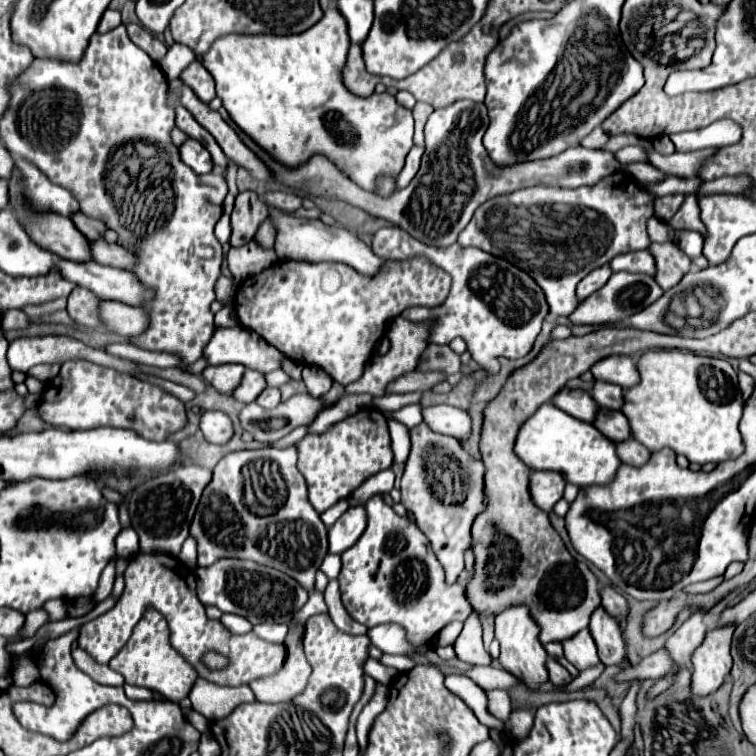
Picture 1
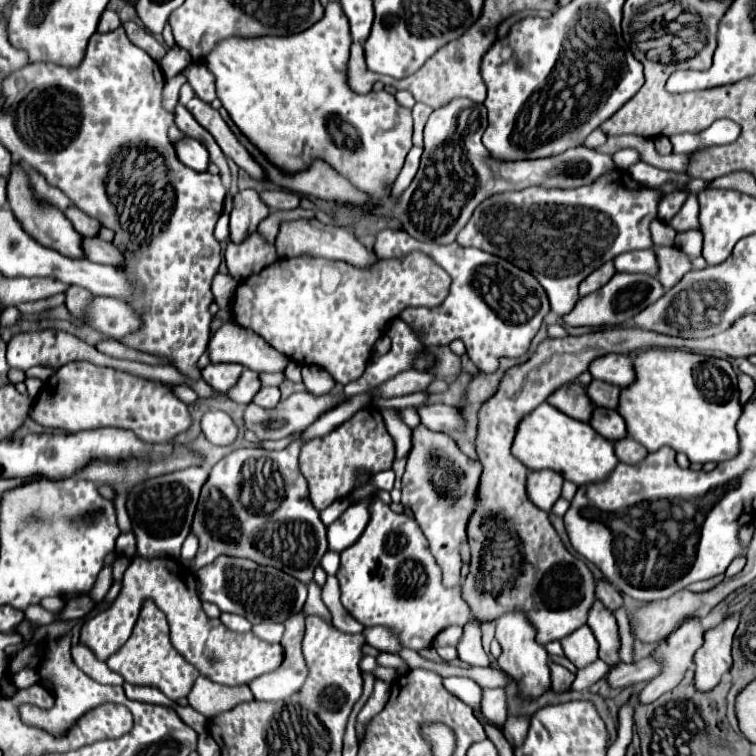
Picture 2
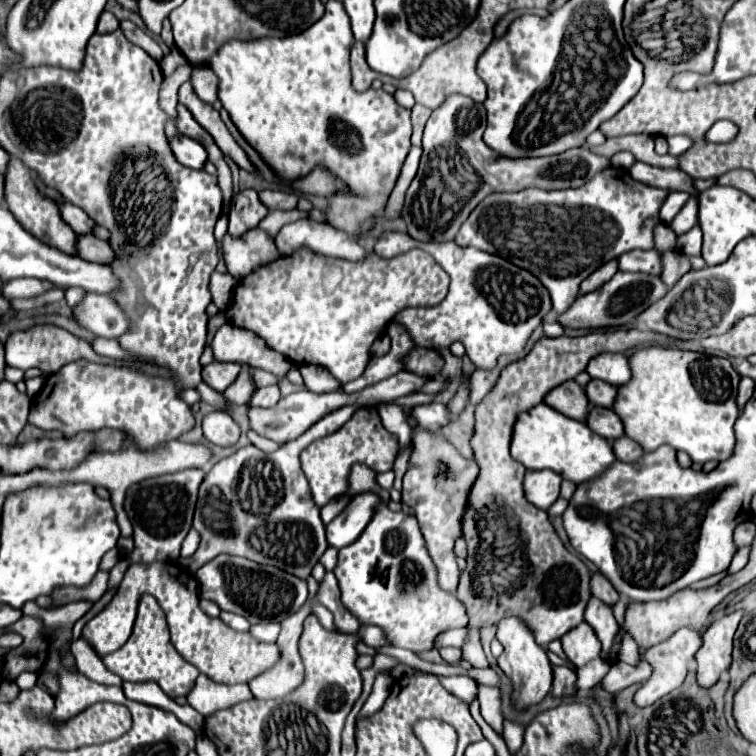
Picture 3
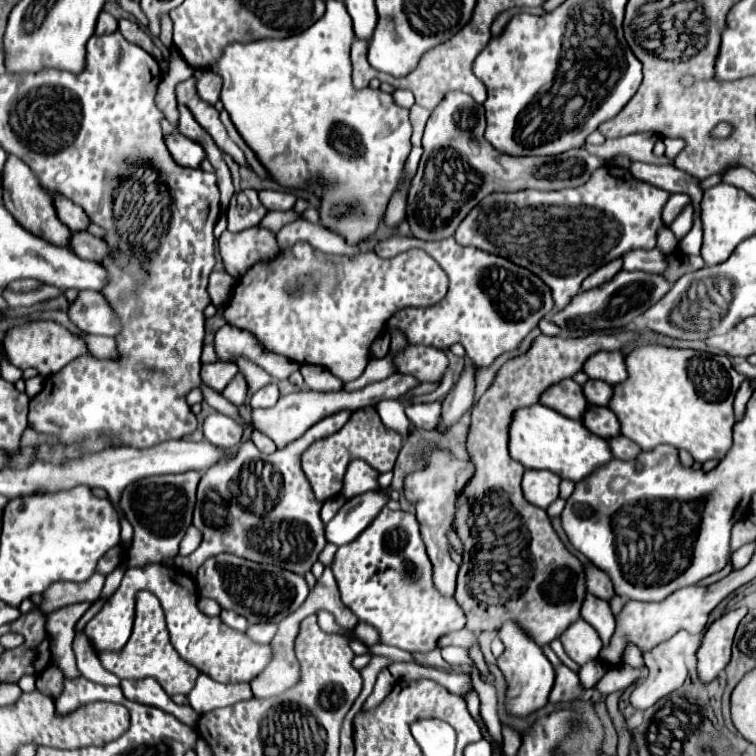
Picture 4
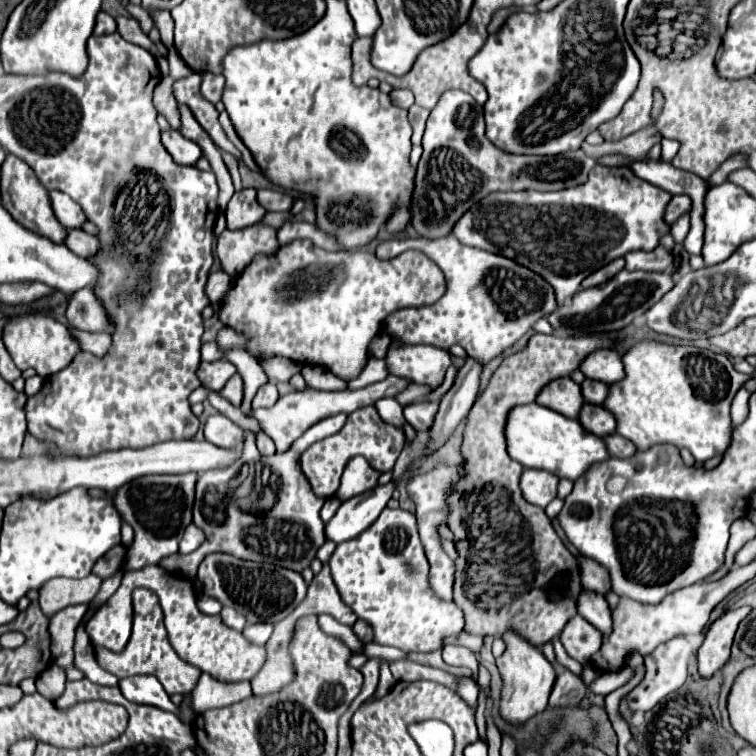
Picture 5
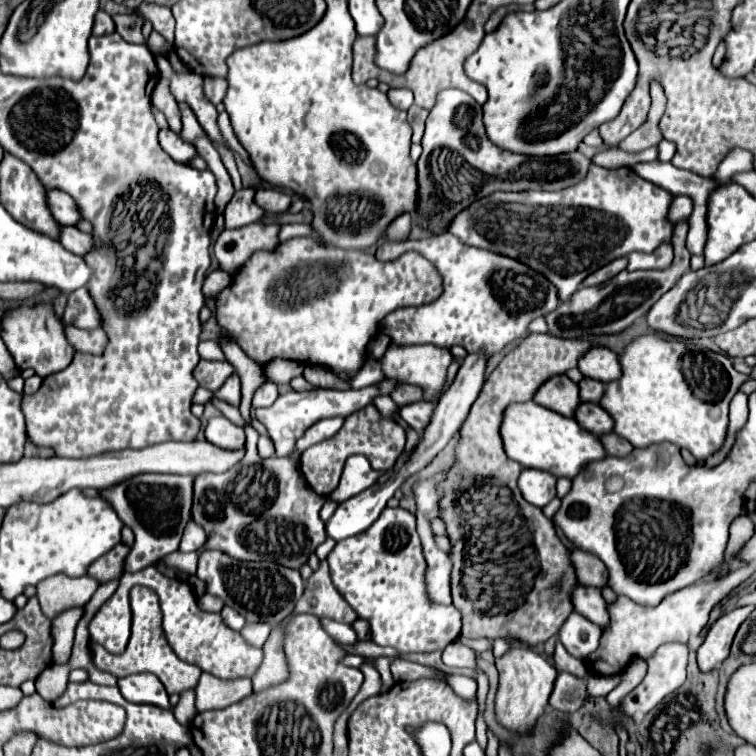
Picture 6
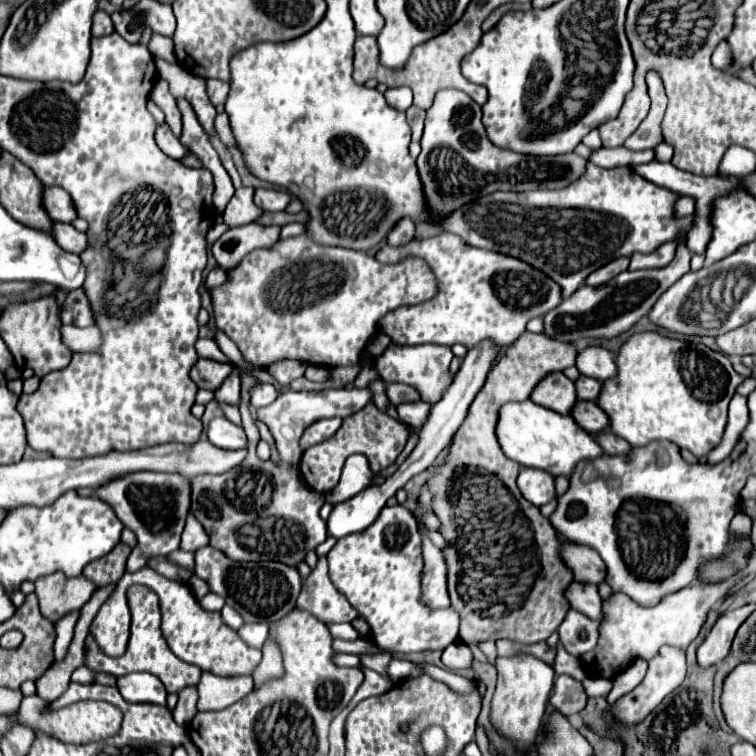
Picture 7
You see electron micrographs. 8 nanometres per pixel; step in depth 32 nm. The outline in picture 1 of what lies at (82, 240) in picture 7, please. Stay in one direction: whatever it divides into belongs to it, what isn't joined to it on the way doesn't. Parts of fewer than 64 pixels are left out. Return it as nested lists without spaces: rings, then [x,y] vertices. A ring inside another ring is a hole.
[[[98,240],[98,242],[90,242],[90,248],[92,248],[92,258],[98,264],[114,266],[122,270],[132,270],[138,264],[136,252],[120,244],[108,244],[106,240]]]

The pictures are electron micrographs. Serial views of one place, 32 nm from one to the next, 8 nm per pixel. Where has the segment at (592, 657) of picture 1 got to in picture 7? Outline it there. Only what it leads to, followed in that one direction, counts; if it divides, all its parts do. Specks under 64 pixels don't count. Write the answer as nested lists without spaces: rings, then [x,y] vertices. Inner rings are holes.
[[[570,610],[558,628],[560,642],[566,648],[566,652],[580,658],[584,652],[590,652],[592,648],[596,648],[598,636],[600,636],[598,626],[600,624],[596,620],[590,620],[588,616],[576,610]]]

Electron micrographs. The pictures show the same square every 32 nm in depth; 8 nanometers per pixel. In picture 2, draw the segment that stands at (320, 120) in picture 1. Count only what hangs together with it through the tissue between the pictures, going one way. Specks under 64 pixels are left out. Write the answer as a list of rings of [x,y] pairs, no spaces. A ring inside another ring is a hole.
[[[338,2],[326,6],[320,22],[300,34],[292,36],[258,36],[240,38],[230,36],[220,40],[216,48],[204,56],[206,68],[216,76],[216,92],[222,106],[228,110],[242,134],[256,144],[270,162],[286,172],[300,172],[312,164],[314,158],[326,160],[356,188],[374,198],[386,196],[384,184],[392,184],[404,166],[404,158],[412,148],[412,114],[400,106],[388,92],[354,94],[346,84],[346,64],[350,54],[350,28]]]

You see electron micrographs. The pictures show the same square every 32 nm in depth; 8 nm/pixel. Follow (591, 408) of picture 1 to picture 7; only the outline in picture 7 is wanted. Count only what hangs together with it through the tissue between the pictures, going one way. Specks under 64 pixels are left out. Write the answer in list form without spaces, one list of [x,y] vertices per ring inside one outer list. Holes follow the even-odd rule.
[[[554,372],[546,376],[532,392],[530,396],[532,402],[550,408],[558,414],[570,414],[572,408],[576,406],[576,386],[570,378],[566,378],[562,372]]]

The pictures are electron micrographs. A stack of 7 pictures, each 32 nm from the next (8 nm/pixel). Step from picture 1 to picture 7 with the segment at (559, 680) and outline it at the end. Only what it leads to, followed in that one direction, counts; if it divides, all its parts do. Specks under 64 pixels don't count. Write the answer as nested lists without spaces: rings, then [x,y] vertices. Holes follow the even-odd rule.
[[[560,674],[554,680],[554,688],[550,694],[550,706],[556,708],[560,714],[576,714],[586,706],[586,692],[582,682],[574,680],[568,674]]]

